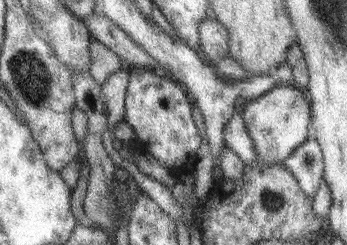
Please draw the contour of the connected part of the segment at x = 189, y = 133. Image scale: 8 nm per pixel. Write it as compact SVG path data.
M132 68L125 96L121 121L132 127L136 148L142 155L152 157L166 168L182 168L197 162L196 150L201 147L200 130L192 120L192 104L184 88L160 72Z

